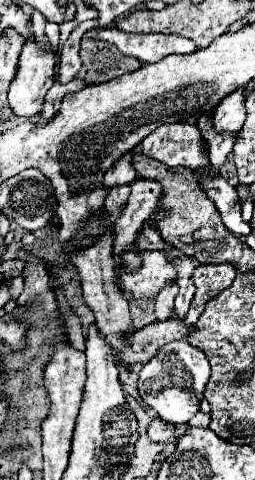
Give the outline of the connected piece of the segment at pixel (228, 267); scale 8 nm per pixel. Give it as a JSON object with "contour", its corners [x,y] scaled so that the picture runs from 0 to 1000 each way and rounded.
{"contour":[[[878,546],[878,550],[784,550],[761,558],[761,571],[753,571],[753,588],[769,596],[769,613],[745,629],[745,646],[722,663],[722,675],[737,679],[761,679],[784,650],[800,646],[800,633],[863,613],[871,604],[886,604],[910,588],[918,588],[918,575],[925,575],[925,558],[902,550],[902,546]]]}

